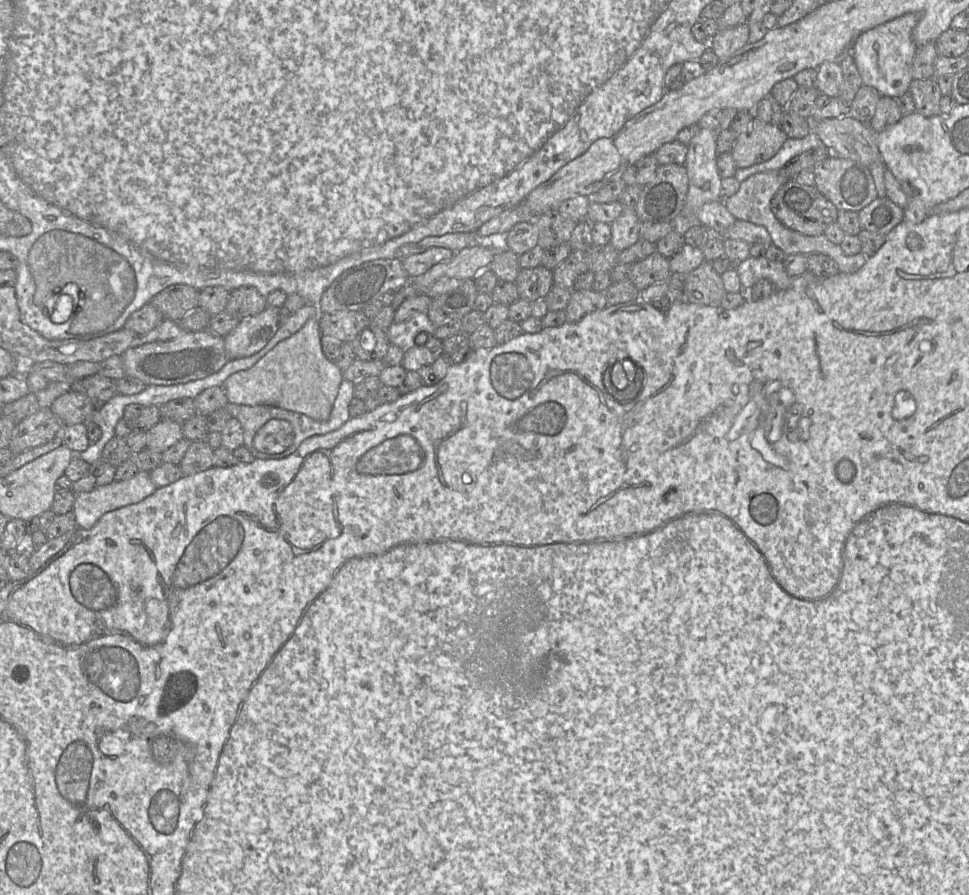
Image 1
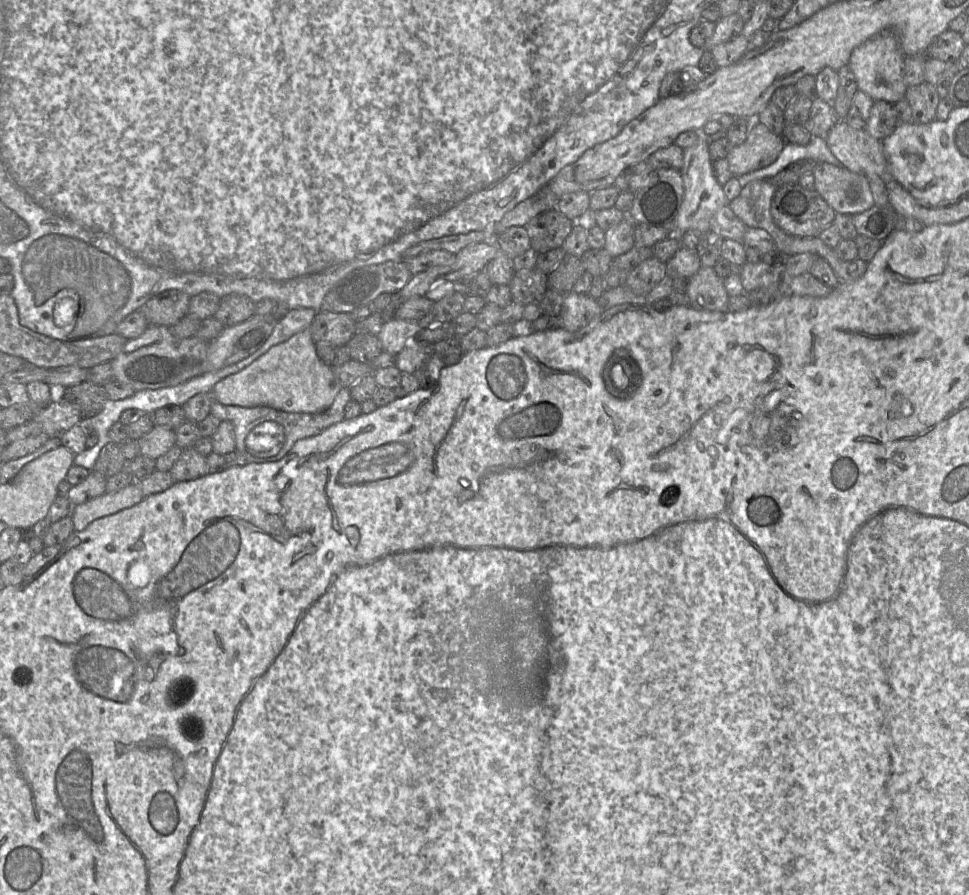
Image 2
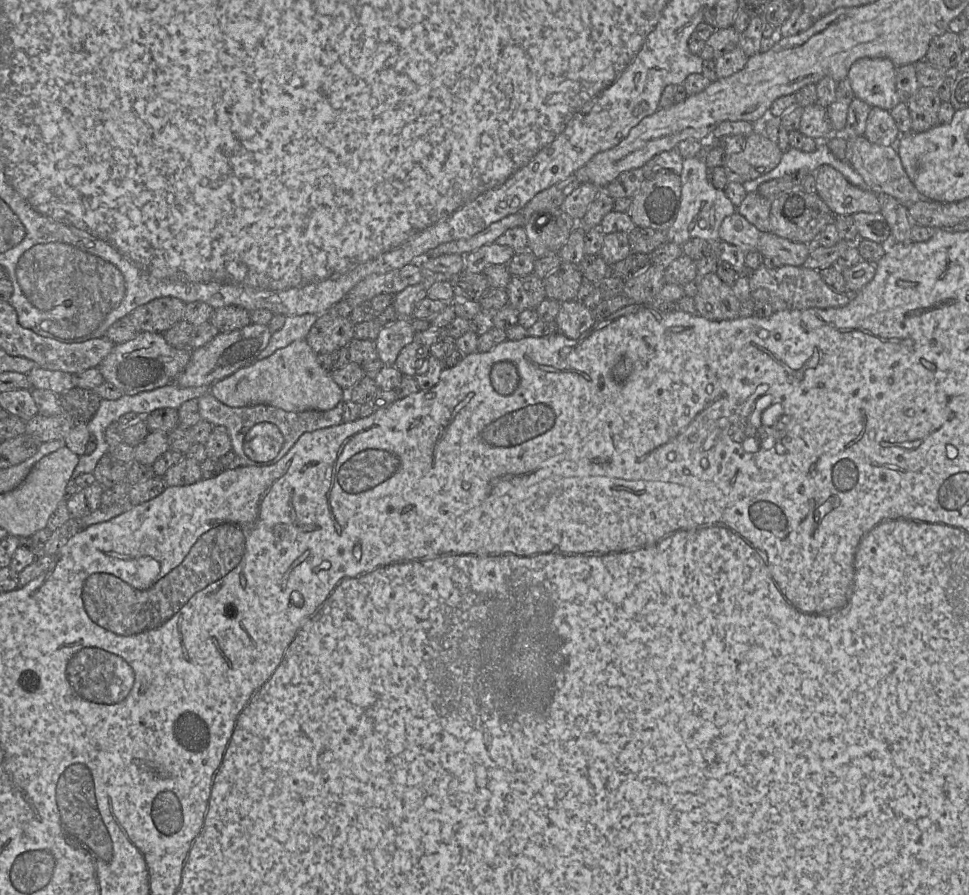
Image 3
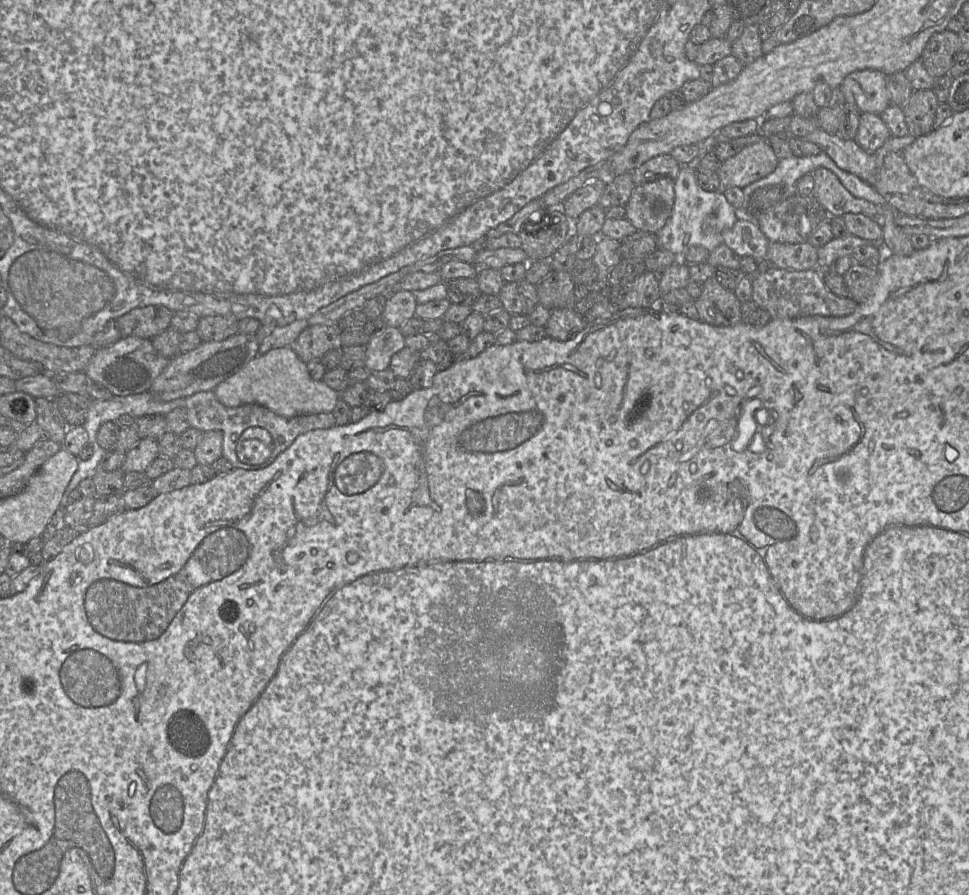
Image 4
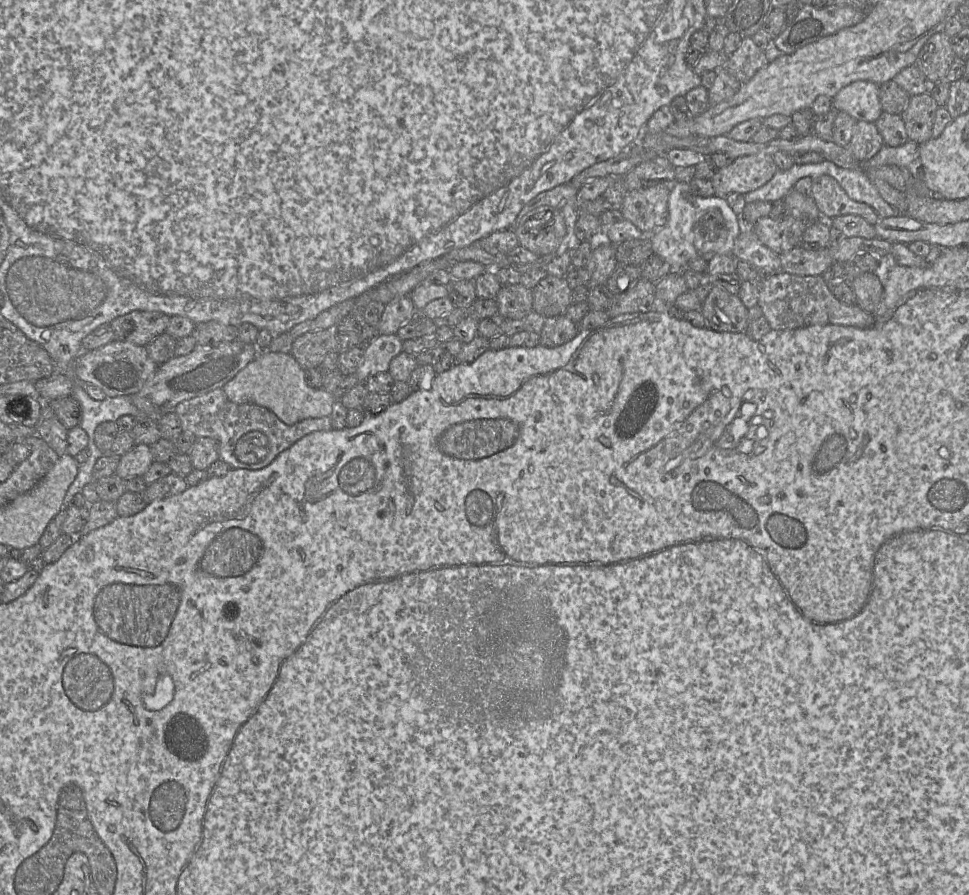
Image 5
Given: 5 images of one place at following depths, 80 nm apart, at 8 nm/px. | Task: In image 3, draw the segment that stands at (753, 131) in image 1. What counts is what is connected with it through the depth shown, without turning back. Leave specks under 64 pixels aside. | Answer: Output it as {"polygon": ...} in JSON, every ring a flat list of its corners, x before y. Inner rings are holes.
{"polygon":[[759,128,746,137,742,151,728,157,724,169,728,182,743,184,773,170,783,152]]}

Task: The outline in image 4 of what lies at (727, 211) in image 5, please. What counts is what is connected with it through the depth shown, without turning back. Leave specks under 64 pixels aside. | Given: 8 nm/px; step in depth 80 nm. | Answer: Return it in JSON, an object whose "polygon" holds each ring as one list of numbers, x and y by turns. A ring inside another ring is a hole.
{"polygon":[[682,166,675,180,675,203,669,221,656,234,658,249,665,249,678,258,692,246,701,246,710,252,723,243,723,234,731,229,739,215,726,199,723,191,707,192,698,184,698,172,693,166]]}

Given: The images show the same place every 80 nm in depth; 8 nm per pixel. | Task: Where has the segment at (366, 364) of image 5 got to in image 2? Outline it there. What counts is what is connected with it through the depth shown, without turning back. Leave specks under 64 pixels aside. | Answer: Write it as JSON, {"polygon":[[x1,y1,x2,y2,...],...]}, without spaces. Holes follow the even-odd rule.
{"polygon":[[392,318,386,321,377,335,383,351,397,356,413,339,419,339,421,331,418,320,403,320]]}

